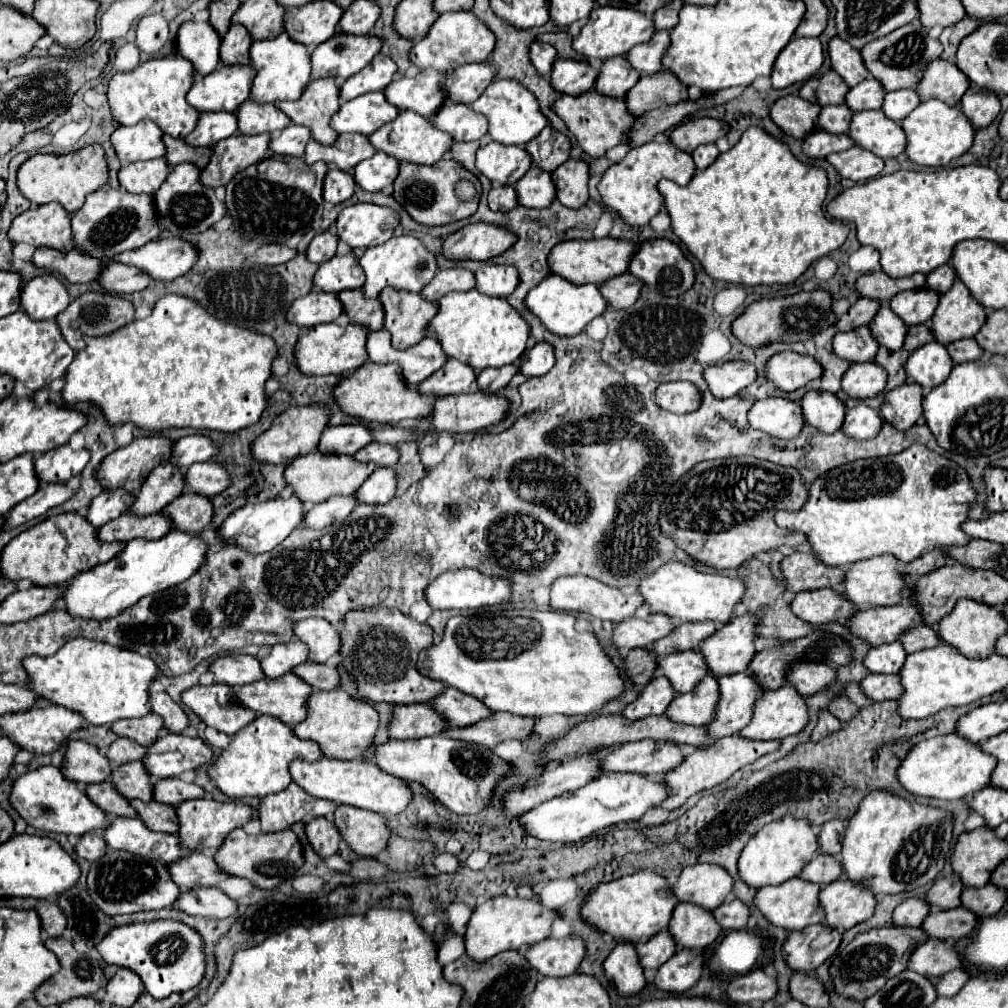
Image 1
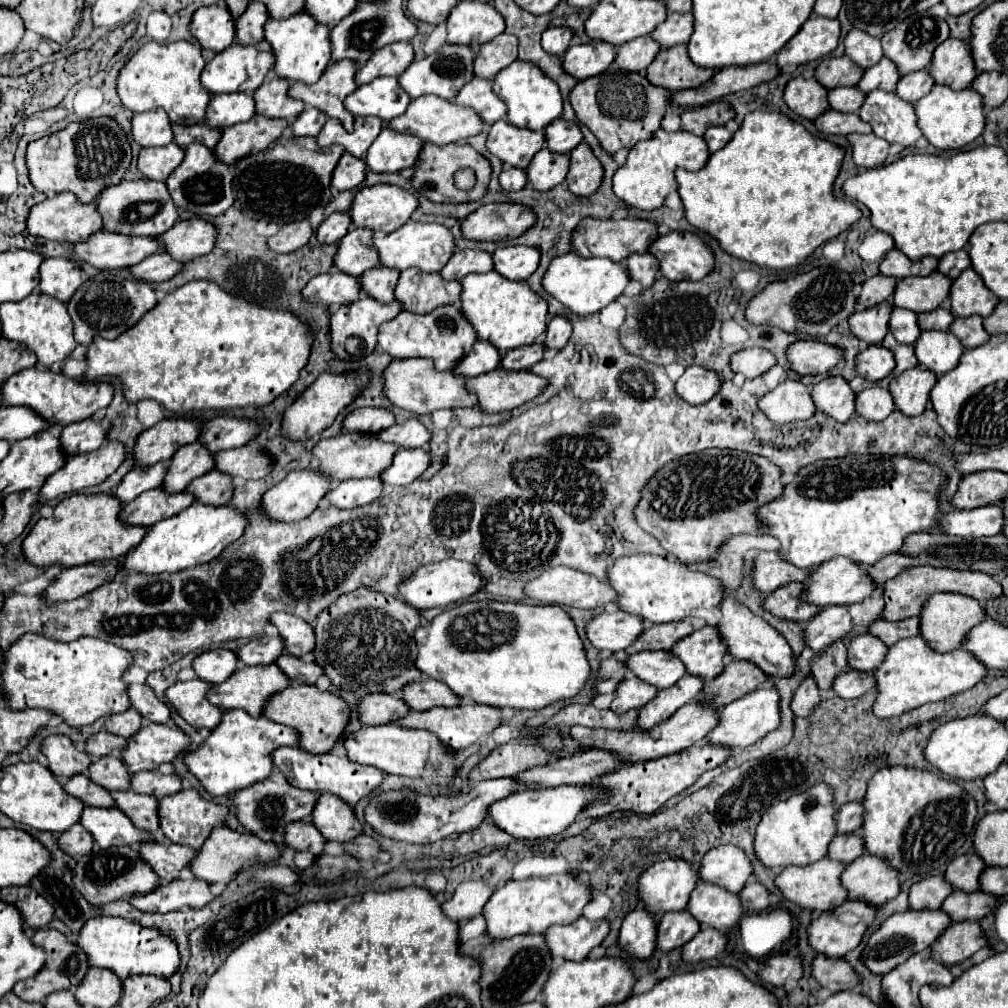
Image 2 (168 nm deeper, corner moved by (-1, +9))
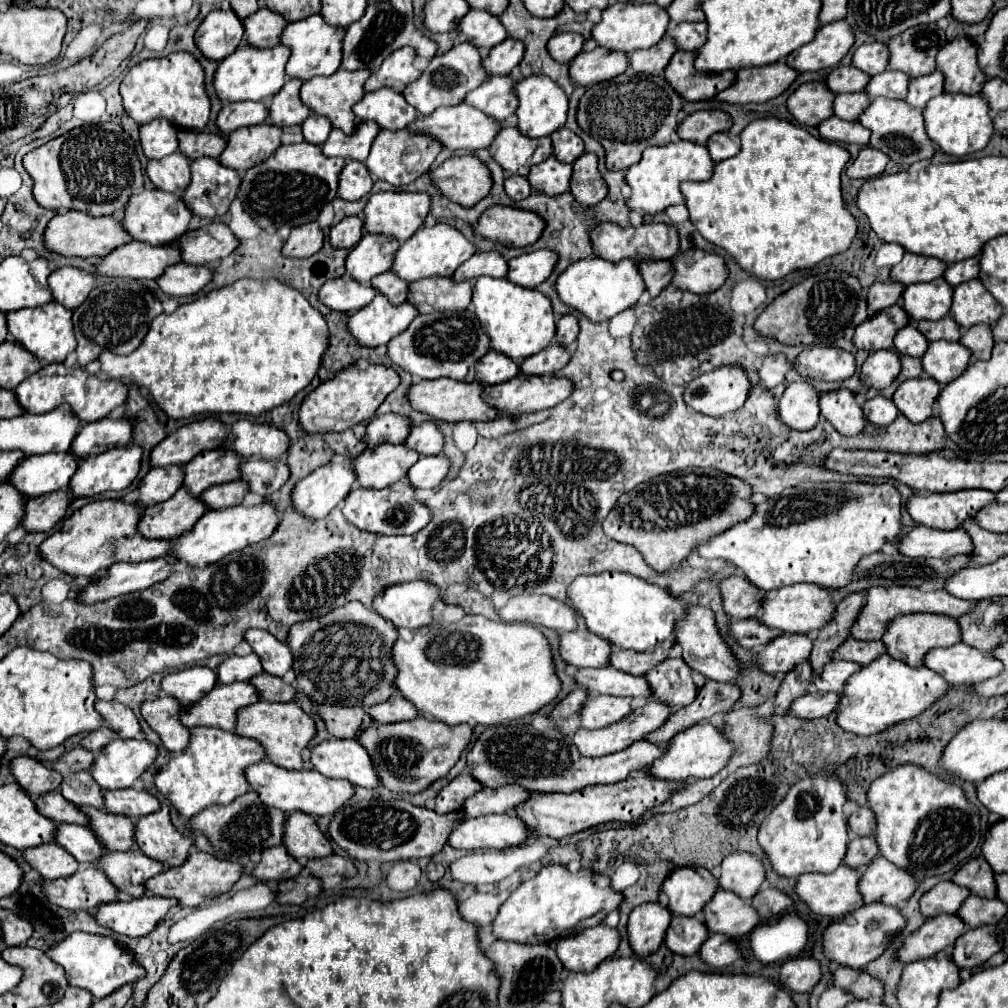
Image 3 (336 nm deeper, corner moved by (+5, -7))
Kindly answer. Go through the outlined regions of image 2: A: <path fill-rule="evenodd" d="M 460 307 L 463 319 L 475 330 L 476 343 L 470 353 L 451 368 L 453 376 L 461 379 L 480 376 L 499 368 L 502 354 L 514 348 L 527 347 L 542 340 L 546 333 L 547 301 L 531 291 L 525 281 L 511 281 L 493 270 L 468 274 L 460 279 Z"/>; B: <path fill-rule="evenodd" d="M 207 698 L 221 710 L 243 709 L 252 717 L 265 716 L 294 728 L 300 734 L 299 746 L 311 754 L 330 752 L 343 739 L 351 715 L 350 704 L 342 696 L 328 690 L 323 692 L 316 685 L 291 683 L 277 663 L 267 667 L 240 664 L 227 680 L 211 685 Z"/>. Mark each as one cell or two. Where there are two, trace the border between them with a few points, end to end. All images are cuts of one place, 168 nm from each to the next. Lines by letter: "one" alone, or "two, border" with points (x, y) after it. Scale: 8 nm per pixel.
A: two, border (477, 340), (480, 339), (488, 342), (501, 354)
B: two, border (290, 682), (268, 701), (263, 710), (264, 715)

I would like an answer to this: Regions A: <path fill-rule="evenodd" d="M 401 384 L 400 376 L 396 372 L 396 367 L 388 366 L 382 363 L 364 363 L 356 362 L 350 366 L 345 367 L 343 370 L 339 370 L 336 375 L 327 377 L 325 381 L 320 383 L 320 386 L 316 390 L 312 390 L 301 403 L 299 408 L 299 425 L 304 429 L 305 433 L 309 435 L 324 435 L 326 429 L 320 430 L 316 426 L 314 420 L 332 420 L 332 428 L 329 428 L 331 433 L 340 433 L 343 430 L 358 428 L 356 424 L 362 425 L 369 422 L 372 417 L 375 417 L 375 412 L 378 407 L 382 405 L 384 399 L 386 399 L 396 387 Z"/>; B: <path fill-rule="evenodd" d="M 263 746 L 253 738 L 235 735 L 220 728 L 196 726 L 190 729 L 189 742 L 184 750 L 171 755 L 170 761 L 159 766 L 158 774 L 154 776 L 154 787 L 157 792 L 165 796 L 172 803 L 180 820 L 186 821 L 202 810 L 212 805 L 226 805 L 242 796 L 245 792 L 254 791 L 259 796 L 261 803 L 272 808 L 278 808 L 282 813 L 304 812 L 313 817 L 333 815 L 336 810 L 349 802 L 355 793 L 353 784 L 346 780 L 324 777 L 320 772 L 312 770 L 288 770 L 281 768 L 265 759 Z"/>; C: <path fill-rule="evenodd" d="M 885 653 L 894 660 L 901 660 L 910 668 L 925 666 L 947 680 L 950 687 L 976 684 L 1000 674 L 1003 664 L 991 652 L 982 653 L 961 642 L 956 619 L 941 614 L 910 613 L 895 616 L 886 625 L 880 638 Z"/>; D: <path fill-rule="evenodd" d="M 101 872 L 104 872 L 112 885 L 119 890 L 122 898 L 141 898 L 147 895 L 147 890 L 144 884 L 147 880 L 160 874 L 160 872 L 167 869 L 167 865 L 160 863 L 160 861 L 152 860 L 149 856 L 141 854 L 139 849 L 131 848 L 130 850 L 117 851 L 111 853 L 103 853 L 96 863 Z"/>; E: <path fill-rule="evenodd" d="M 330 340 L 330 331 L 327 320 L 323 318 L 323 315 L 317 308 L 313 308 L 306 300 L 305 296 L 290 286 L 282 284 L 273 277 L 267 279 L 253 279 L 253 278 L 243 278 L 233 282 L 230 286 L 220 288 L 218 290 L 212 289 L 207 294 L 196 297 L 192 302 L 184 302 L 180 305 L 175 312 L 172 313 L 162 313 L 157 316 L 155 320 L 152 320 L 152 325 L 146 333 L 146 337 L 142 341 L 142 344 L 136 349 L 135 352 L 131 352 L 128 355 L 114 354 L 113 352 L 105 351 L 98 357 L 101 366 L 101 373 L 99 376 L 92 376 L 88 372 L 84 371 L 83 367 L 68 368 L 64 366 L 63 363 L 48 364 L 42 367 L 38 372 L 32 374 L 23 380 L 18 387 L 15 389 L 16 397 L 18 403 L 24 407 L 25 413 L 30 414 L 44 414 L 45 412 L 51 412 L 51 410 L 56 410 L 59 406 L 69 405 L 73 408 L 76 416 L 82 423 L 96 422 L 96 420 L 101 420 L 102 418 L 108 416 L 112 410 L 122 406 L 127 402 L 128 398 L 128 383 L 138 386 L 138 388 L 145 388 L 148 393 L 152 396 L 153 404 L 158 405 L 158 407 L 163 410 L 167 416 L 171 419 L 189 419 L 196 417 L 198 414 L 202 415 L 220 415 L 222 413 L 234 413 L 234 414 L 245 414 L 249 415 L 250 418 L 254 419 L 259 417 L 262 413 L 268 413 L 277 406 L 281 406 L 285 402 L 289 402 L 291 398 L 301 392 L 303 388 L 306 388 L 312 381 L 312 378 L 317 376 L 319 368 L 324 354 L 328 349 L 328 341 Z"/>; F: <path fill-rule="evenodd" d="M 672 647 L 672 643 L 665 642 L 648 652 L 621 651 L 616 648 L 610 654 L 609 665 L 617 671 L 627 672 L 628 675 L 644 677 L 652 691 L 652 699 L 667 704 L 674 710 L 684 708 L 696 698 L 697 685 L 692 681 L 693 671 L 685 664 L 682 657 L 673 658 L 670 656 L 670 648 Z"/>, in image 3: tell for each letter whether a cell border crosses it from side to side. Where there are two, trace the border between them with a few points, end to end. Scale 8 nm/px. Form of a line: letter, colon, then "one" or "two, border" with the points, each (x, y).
A: one
B: two, border (264, 759), (262, 758), (250, 763), (243, 770), (244, 779), (251, 790)
C: two, border (960, 642), (958, 641), (948, 647), (930, 649), (923, 656), (923, 664)
D: one
E: two, border (101, 377), (115, 380), (128, 382)
F: two, border (669, 657), (652, 667), (644, 676)

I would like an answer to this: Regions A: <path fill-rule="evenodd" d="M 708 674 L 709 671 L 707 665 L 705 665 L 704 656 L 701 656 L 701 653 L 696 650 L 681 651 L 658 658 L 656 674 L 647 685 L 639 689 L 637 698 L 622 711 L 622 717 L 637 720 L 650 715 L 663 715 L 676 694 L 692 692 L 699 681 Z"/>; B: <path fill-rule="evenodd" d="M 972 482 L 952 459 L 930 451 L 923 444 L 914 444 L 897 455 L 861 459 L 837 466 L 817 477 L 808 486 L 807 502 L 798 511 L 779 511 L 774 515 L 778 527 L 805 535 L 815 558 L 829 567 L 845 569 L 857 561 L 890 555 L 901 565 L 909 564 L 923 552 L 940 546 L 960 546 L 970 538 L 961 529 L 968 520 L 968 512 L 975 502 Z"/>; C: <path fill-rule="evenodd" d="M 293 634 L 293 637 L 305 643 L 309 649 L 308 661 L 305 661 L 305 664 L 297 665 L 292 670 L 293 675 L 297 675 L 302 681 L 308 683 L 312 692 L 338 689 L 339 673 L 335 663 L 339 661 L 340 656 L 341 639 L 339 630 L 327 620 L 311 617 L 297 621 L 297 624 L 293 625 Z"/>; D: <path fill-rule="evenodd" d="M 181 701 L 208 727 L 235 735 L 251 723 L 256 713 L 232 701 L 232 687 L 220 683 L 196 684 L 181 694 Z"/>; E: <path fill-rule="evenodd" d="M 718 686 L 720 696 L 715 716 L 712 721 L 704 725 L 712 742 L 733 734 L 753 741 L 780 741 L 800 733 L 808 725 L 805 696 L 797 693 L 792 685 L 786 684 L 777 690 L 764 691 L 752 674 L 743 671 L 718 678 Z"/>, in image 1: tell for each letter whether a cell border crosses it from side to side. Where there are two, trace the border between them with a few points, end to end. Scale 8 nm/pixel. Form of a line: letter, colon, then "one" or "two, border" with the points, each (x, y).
A: two, border (656, 674), (660, 674), (668, 681), (675, 694)
B: one
C: two, border (308, 660), (322, 663), (335, 664)
D: one
E: two, border (764, 691), (753, 705), (748, 723), (738, 733)

